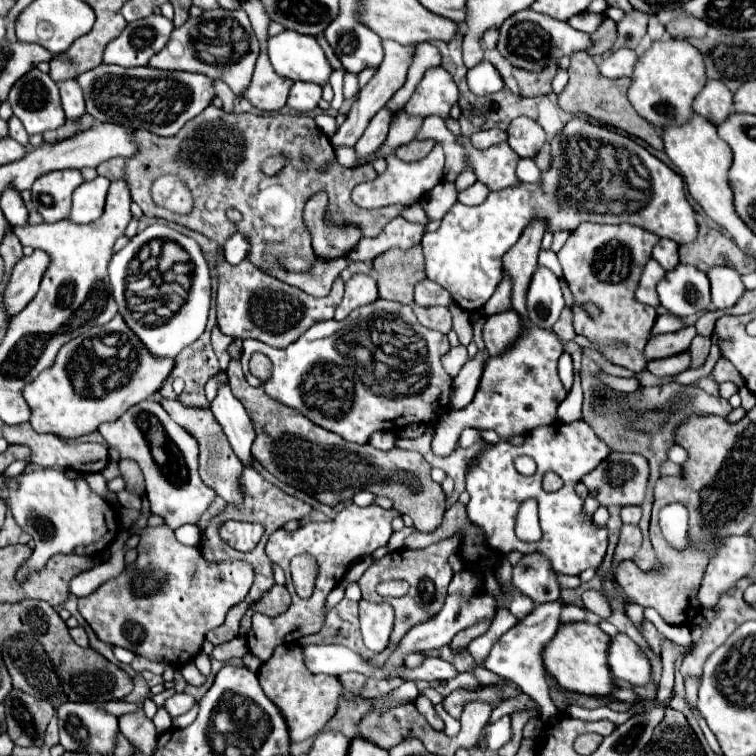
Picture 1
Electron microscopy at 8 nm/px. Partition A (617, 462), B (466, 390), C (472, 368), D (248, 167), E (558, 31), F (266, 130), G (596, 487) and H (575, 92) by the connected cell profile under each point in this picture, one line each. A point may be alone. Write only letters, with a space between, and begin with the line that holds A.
A G
B C
D F
E
H

